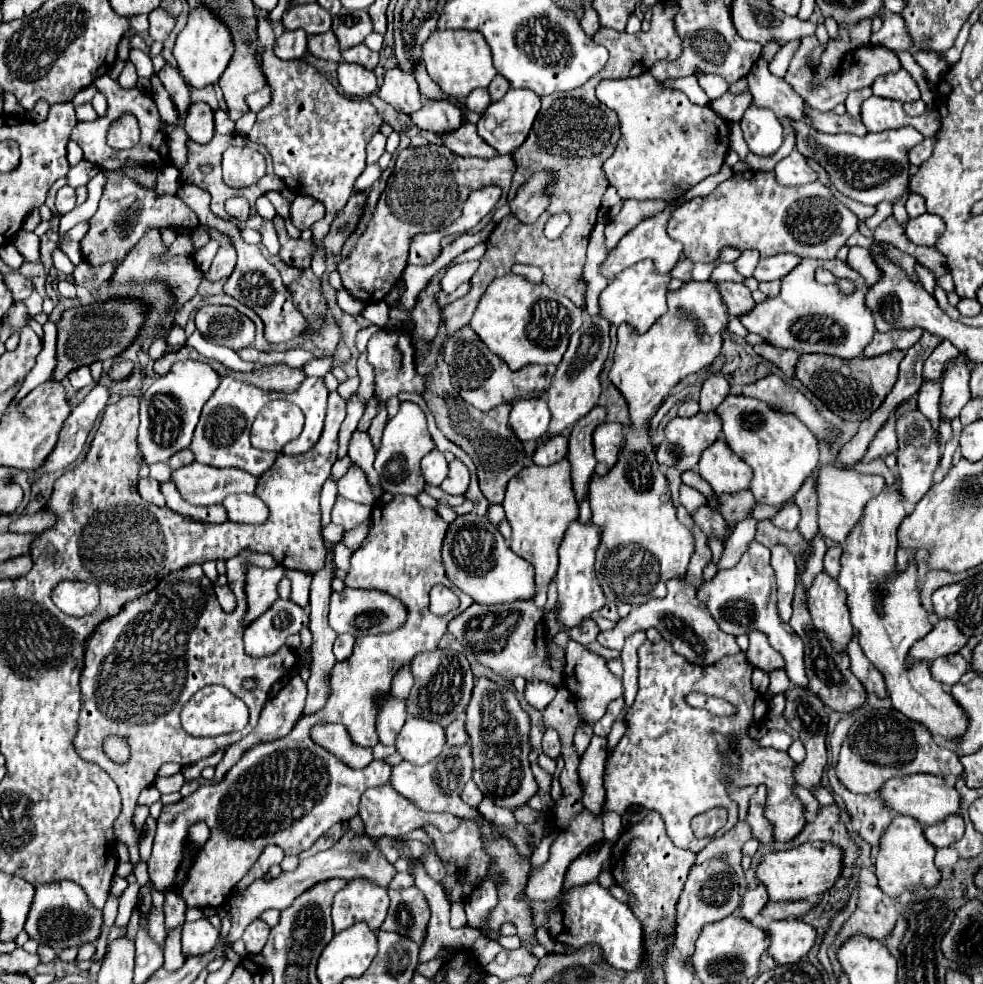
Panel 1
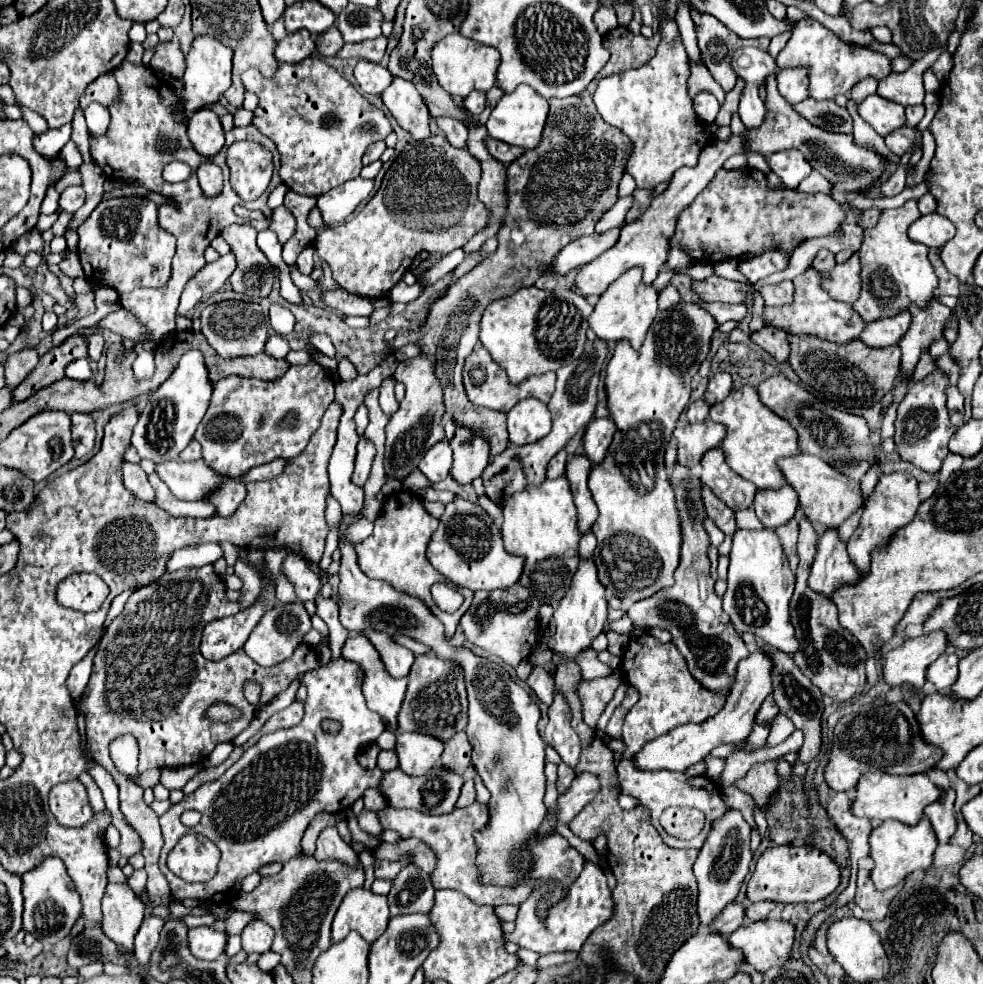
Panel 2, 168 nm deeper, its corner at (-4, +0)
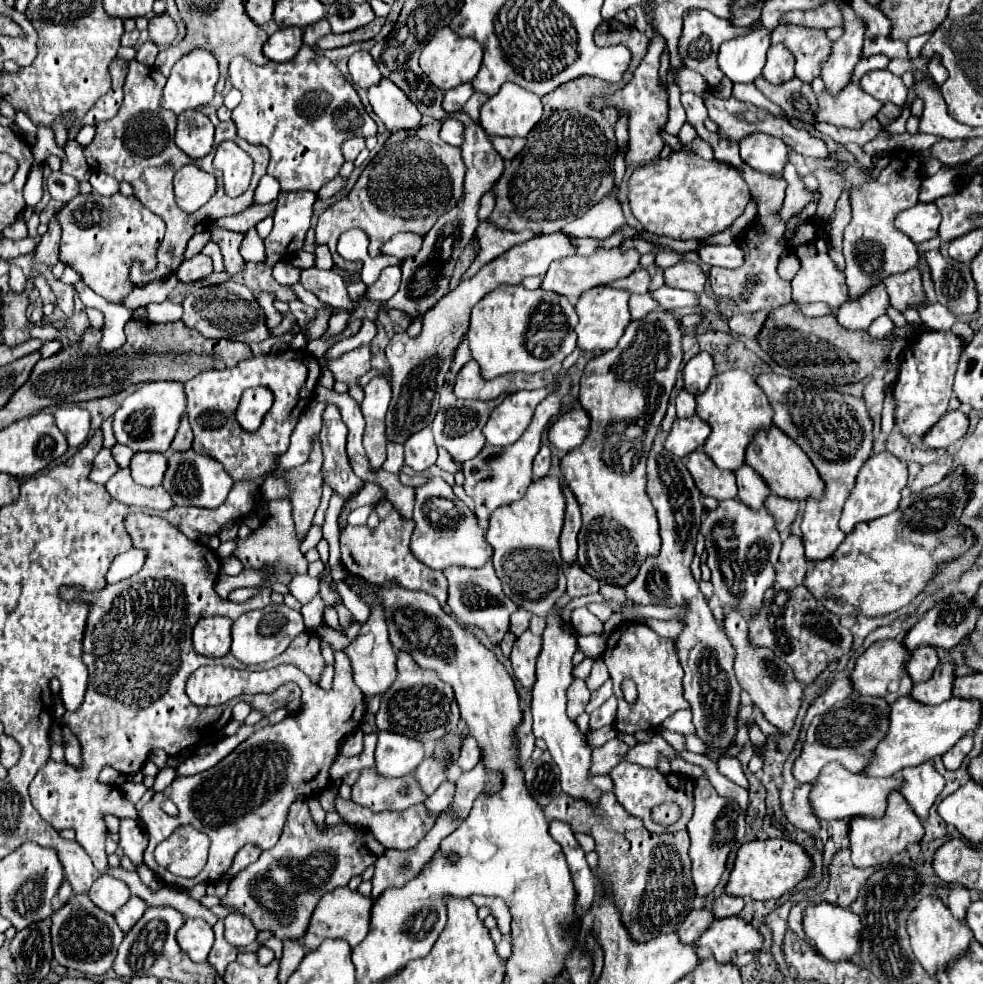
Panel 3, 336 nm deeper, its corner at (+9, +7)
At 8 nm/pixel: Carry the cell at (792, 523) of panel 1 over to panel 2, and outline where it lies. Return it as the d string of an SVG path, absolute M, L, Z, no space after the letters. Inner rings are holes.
M788 484L776 490L758 490L754 498L754 510L766 528L778 528L794 518L798 510L796 492Z

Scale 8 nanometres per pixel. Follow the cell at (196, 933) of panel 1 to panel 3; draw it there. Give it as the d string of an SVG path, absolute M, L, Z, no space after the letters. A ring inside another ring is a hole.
M185 919L177 931L177 943L193 961L205 961L213 941L213 927L203 919Z

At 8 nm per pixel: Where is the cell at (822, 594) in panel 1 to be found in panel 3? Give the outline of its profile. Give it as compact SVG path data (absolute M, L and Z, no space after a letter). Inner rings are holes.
M777 373L759 375L755 383L763 389L763 393L769 399L769 405L775 411L773 423L807 453L807 457L813 461L827 485L827 497L823 497L823 501L807 501L801 521L805 559L809 563L825 561L837 551L837 547L845 539L837 525L841 509L855 485L859 469L871 457L873 423L867 415L865 401L835 391L819 391L799 383L797 379L783 377Z

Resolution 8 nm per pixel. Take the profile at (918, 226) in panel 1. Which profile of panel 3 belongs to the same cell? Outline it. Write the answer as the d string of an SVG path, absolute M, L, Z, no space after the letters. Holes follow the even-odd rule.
M917 203L897 215L895 227L911 237L913 243L923 243L937 235L941 213L933 203Z

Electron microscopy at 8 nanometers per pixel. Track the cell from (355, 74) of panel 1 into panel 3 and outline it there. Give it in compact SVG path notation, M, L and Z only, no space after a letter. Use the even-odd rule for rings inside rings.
M359 51L349 57L349 73L355 85L369 89L381 81L381 71L369 51Z

